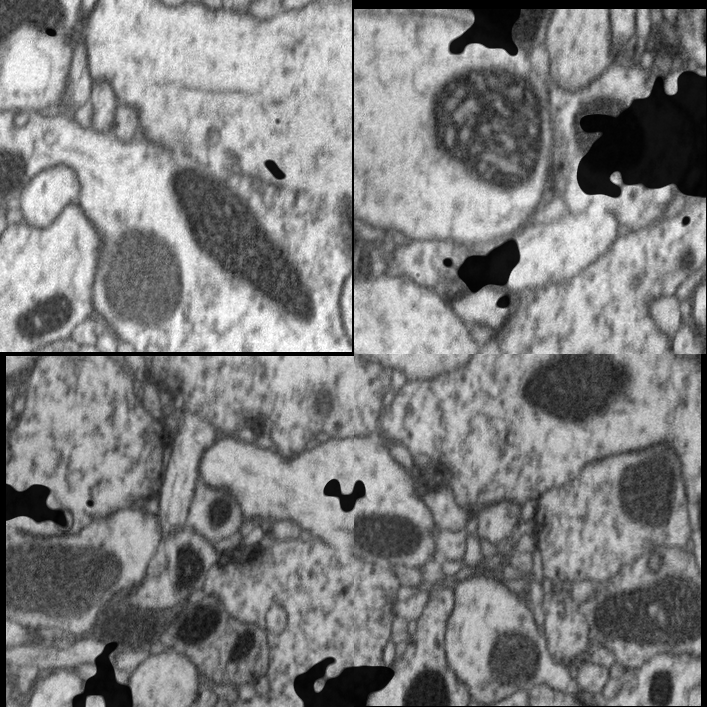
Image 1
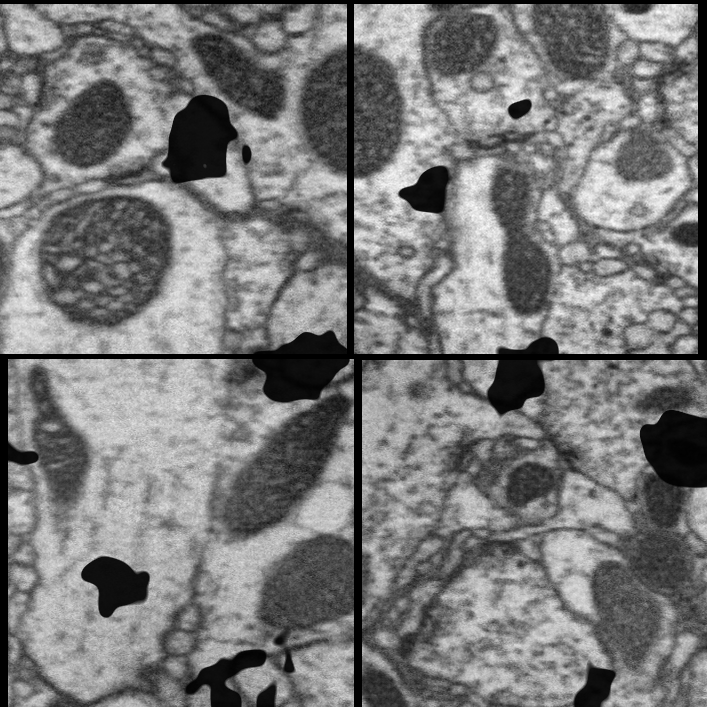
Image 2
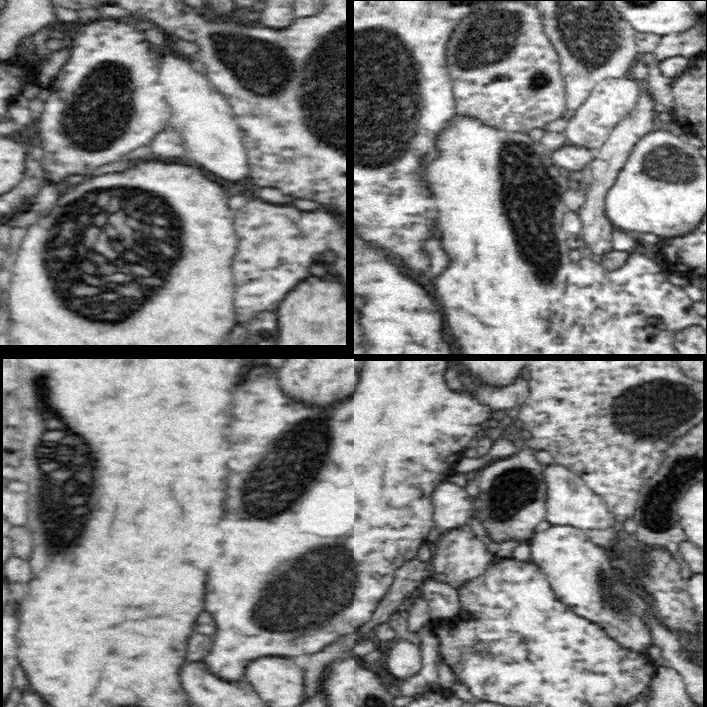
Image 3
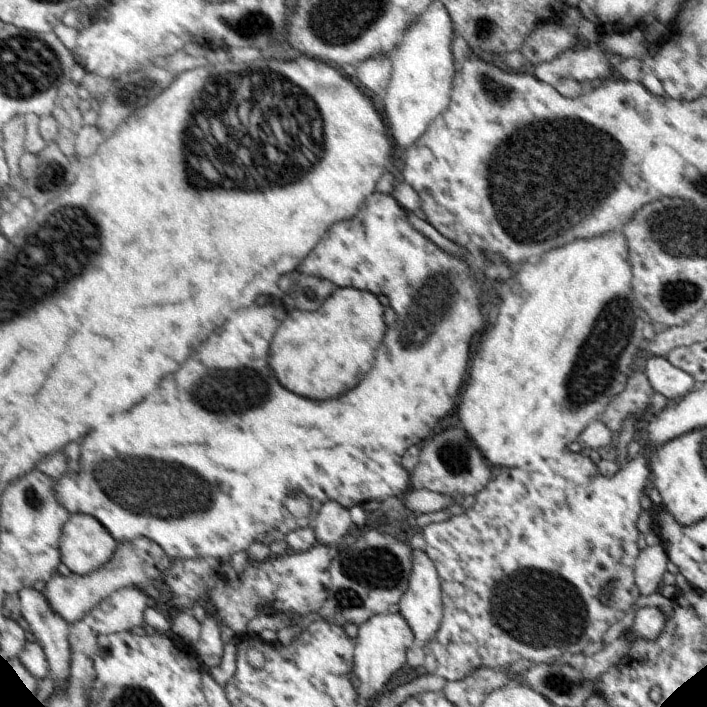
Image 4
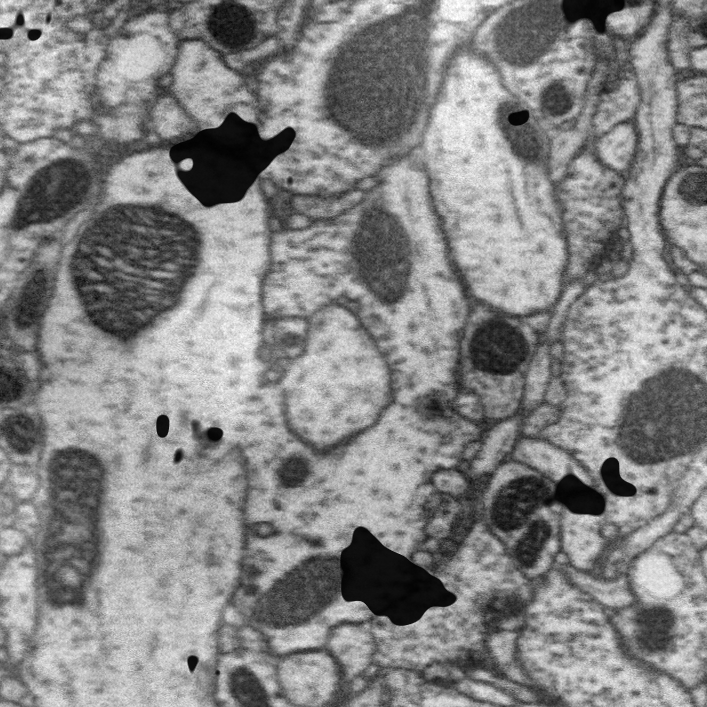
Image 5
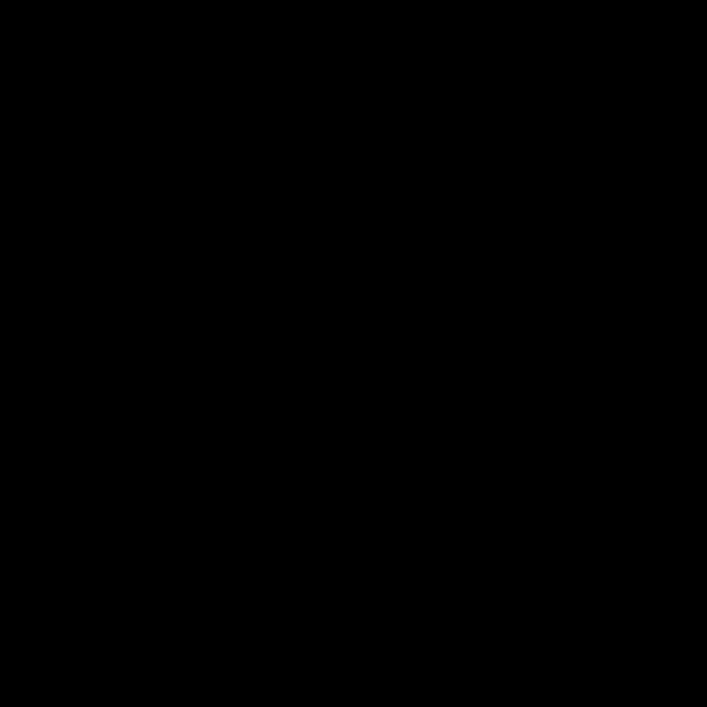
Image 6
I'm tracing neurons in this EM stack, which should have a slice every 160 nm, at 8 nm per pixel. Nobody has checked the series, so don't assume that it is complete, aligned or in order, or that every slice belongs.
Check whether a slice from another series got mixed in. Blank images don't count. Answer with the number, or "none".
none

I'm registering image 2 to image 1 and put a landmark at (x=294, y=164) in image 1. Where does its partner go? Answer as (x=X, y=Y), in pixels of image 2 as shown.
(x=182, y=439)

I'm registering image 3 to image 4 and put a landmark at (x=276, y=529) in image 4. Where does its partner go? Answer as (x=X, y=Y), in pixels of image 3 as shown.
(x=414, y=541)

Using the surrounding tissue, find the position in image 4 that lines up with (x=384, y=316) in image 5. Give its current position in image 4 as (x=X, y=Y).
(x=401, y=348)

